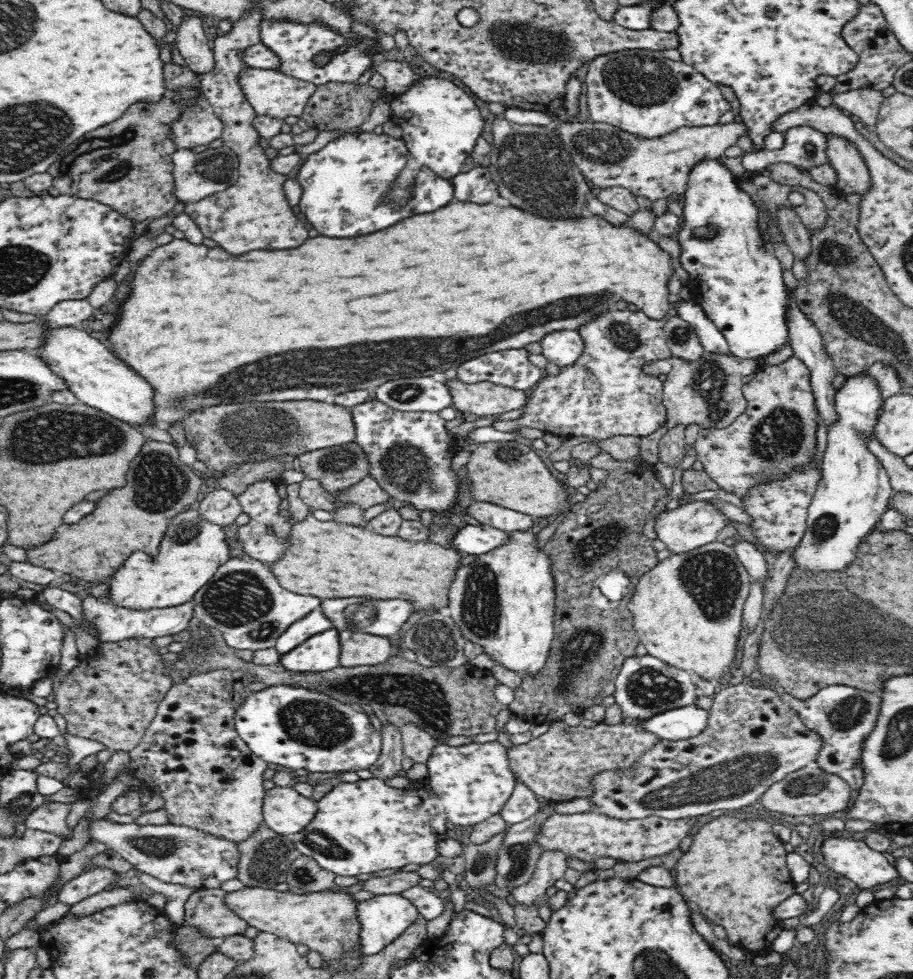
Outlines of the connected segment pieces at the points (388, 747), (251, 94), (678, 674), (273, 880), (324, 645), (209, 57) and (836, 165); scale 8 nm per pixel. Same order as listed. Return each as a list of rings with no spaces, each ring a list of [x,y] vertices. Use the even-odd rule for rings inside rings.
[[[382,724],[382,749],[378,762],[369,771],[374,777],[390,778],[402,770],[403,744],[401,730],[394,724]]]
[[[244,67],[236,77],[236,82],[256,115],[266,114],[278,120],[288,118],[288,116],[300,116],[317,88],[315,84],[284,76],[274,69],[252,67]]]
[[[648,653],[625,658],[615,682],[616,703],[622,708],[623,716],[631,720],[646,720],[660,712],[694,705],[698,698],[694,675]]]
[[[268,827],[261,828],[244,842],[237,844],[236,878],[248,888],[274,889],[280,882],[285,882],[290,863],[300,853],[288,835],[280,835]]]
[[[336,628],[308,637],[296,648],[279,656],[279,663],[286,672],[328,672],[339,665],[340,643]]]
[[[182,15],[177,28],[175,45],[190,72],[197,75],[208,72],[213,67],[214,57],[208,46],[202,19],[197,15]]]
[[[834,133],[825,135],[825,155],[835,170],[835,187],[847,193],[861,194],[869,187],[869,172],[858,147]]]

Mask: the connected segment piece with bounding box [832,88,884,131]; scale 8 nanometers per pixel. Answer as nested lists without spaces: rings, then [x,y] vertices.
[[[860,88],[842,92],[842,94],[834,94],[832,104],[840,107],[851,117],[862,121],[870,131],[874,131],[877,112],[883,98],[880,90]]]

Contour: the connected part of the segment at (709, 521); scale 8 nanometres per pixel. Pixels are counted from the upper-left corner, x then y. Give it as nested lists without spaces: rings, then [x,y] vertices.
[[[688,501],[672,504],[666,510],[658,513],[654,519],[654,530],[657,537],[666,544],[666,548],[679,553],[716,541],[720,530],[729,521],[728,516],[722,513],[722,510],[713,501]]]

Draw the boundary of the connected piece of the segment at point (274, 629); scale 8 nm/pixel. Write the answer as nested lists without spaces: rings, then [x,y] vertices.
[[[247,554],[221,564],[212,578],[193,594],[190,601],[193,604],[194,617],[220,630],[232,649],[252,652],[260,648],[272,648],[291,624],[321,606],[321,600],[315,596],[300,596],[300,593],[282,590],[272,576],[268,563]]]

